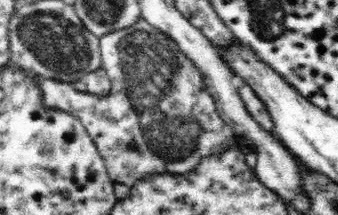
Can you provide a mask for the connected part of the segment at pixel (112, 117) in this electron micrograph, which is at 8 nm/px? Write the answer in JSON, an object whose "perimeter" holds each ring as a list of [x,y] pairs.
{"perimeter":[[[138,19],[130,27],[110,31],[99,40],[102,62],[108,67],[111,78],[112,90],[108,96],[98,97],[92,93],[76,91],[71,83],[37,74],[32,74],[31,77],[42,90],[46,108],[68,111],[82,123],[96,144],[113,182],[131,186],[150,174],[183,174],[198,167],[202,159],[224,151],[226,146],[246,143],[244,137],[236,136],[232,127],[220,118],[220,113],[216,110],[216,100],[204,86],[203,76],[191,59],[180,51],[178,44],[165,33],[143,19]]]}

